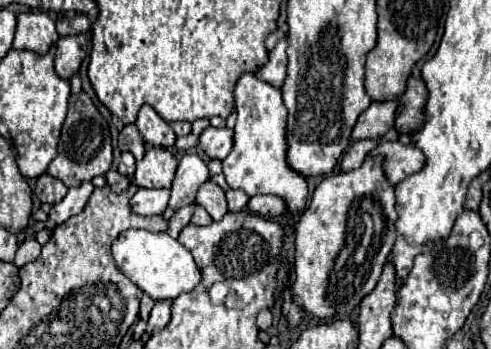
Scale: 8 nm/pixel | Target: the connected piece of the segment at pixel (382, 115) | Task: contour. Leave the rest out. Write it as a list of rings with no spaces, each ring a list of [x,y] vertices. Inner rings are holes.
[[[372,102],[358,118],[352,140],[374,140],[382,138],[392,126],[394,126],[394,114],[396,114],[396,102]]]

